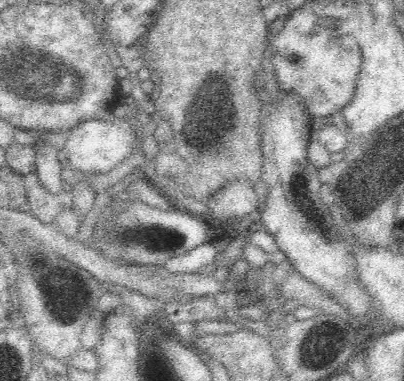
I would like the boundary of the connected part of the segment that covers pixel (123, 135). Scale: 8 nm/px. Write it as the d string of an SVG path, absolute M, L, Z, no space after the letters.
M88 120L78 124L70 136L66 138L66 154L68 162L74 170L84 173L106 174L112 168L116 168L124 158L128 158L130 150L134 146L134 131L128 120Z

